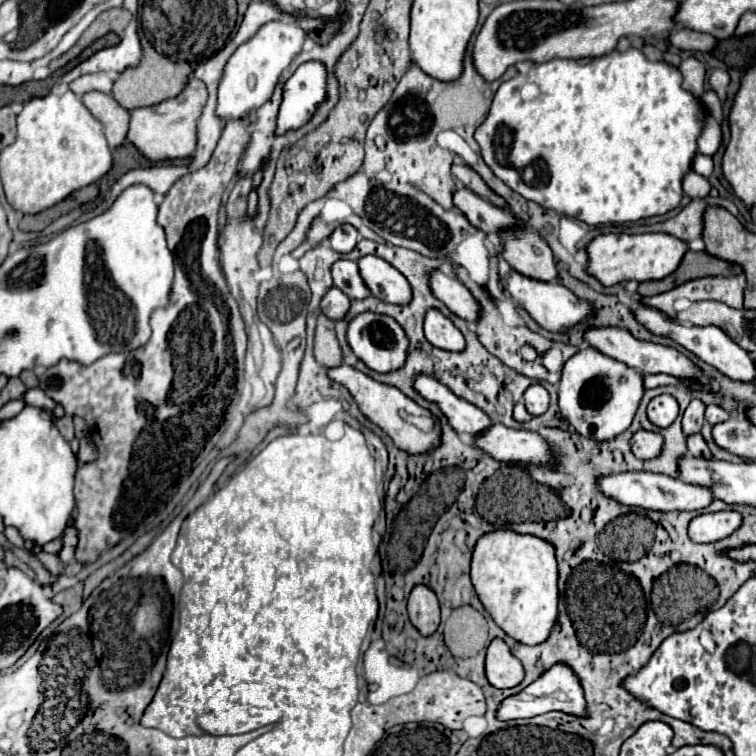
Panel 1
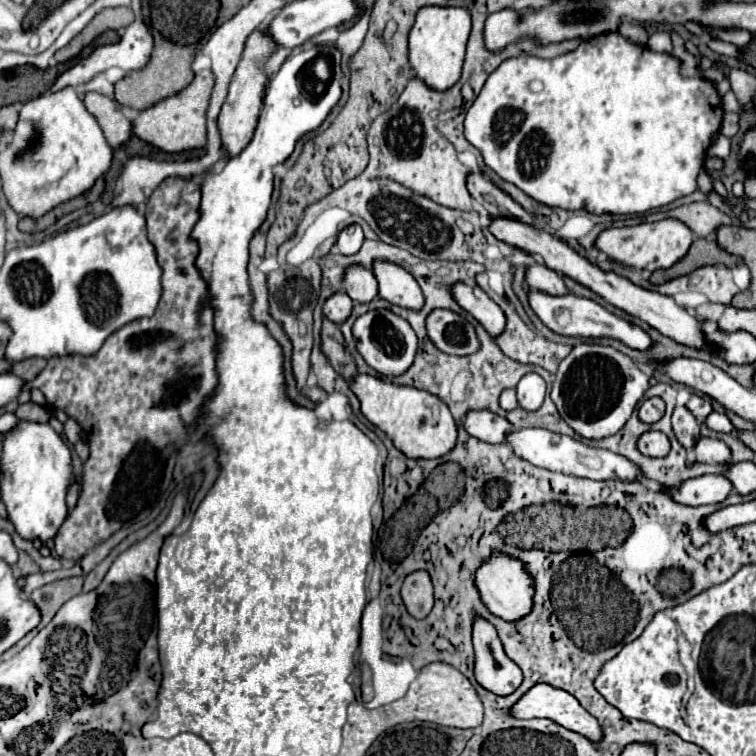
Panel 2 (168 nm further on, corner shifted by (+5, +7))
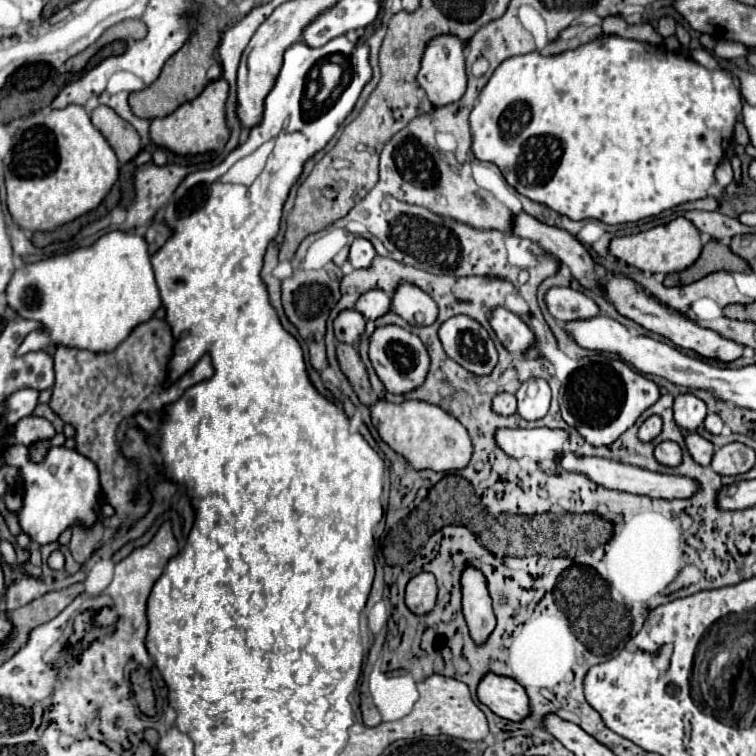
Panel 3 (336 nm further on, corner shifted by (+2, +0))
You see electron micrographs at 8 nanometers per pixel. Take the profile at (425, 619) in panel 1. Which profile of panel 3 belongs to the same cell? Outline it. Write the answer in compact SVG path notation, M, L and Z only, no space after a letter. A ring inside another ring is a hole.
M419 573L407 583L405 603L413 613L417 615L429 613L435 605L435 599L437 599L437 583L433 573Z

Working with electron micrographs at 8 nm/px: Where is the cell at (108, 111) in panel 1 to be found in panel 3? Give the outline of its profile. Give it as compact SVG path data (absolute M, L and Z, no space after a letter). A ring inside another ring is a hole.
M99 105L91 113L91 121L103 133L107 143L113 147L121 165L131 161L139 153L141 139L139 139L137 131L133 129L131 123L123 121L113 109L107 109L105 105Z

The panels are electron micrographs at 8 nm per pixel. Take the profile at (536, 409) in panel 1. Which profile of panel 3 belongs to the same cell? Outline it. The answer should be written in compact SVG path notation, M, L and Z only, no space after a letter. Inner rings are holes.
M527 379L517 391L517 413L527 419L535 421L547 415L551 403L551 389L545 379Z

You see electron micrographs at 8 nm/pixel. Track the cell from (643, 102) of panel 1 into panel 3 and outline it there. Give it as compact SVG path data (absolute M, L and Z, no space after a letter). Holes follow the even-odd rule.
M601 35L589 43L583 43L577 49L563 51L559 55L541 55L531 51L525 55L515 55L503 61L487 85L483 87L473 111L471 111L471 131L473 131L473 155L479 161L495 163L507 183L515 187L521 195L547 205L549 209L579 221L579 219L597 219L607 225L619 225L629 221L639 221L645 217L659 215L665 209L677 207L687 201L705 199L709 187L715 183L715 169L725 157L729 143L733 141L733 127L741 113L743 99L739 89L733 83L733 73L727 69L707 69L693 61L691 57L681 57L669 51L663 45L651 45L643 41L633 41L617 35Z

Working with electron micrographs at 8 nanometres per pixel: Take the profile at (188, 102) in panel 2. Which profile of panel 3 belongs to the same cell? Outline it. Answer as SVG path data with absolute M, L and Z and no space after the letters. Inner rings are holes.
M217 79L211 81L199 97L183 103L177 111L167 117L159 117L151 121L151 141L159 147L165 147L177 155L197 155L205 151L221 151L231 135L225 121L225 101L227 101L229 85L227 81Z

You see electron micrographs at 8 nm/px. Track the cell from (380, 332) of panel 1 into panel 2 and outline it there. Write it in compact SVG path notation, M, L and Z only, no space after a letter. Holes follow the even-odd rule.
M370 310L362 316L358 316L352 326L352 334L356 340L356 348L362 354L362 358L366 360L366 364L388 378L404 374L416 356L418 338L416 338L412 326L390 310Z

